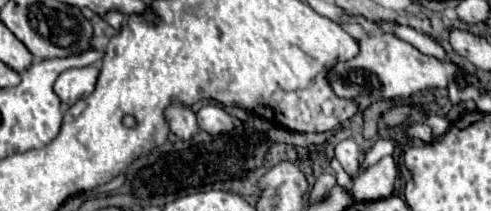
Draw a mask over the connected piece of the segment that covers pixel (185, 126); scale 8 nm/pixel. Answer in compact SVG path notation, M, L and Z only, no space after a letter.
M174 102L174 104L166 110L166 118L168 118L168 122L170 122L172 132L174 132L178 138L190 140L190 136L194 136L194 132L200 132L196 114L194 114L190 108L186 108L186 106L178 104L178 102Z

